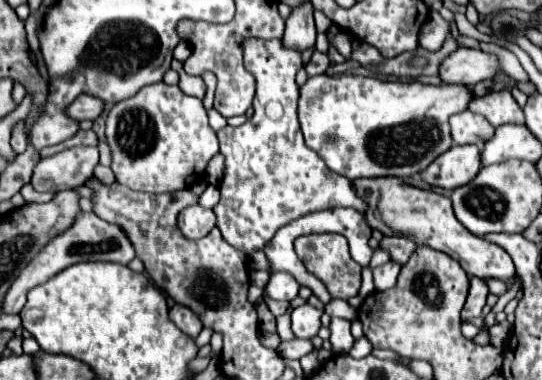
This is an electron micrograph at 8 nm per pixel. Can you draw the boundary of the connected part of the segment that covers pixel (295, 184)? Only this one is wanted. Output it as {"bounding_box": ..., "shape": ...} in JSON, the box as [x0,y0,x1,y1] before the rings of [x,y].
{"bounding_box":[214,40,368,256],"shape":[[[246,40],[244,48],[244,66],[256,78],[256,96],[254,96],[254,116],[238,126],[226,126],[218,132],[220,154],[224,154],[224,178],[220,182],[220,202],[214,206],[218,218],[218,228],[228,244],[244,252],[246,256],[272,240],[278,228],[284,224],[316,210],[334,208],[334,206],[352,206],[360,212],[368,210],[368,202],[356,194],[354,184],[336,172],[332,172],[324,160],[304,144],[300,124],[298,124],[298,96],[300,88],[296,84],[296,72],[302,68],[302,58],[296,50],[282,46],[282,40],[264,40],[262,46],[256,46],[256,40]]]}

